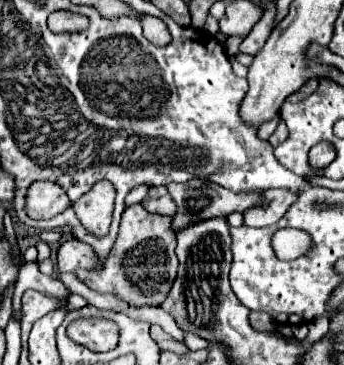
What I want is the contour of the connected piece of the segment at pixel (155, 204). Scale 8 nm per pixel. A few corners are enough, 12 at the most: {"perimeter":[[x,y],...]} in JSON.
{"perimeter":[[169,195],[143,199],[147,211],[175,213],[175,201]]}

